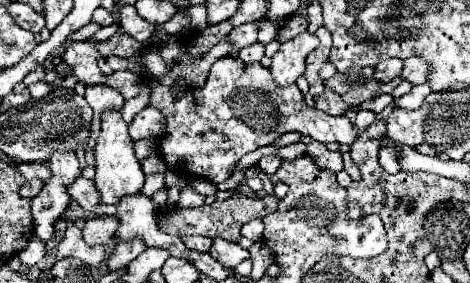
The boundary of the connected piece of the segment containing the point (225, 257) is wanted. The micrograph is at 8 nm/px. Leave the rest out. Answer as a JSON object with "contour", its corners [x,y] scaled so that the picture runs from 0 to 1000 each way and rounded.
{"contour":[[[455,845],[447,887],[443,887],[468,936],[477,943],[502,943],[511,922],[528,915],[528,887],[519,887],[511,866],[477,852],[477,845]]]}

